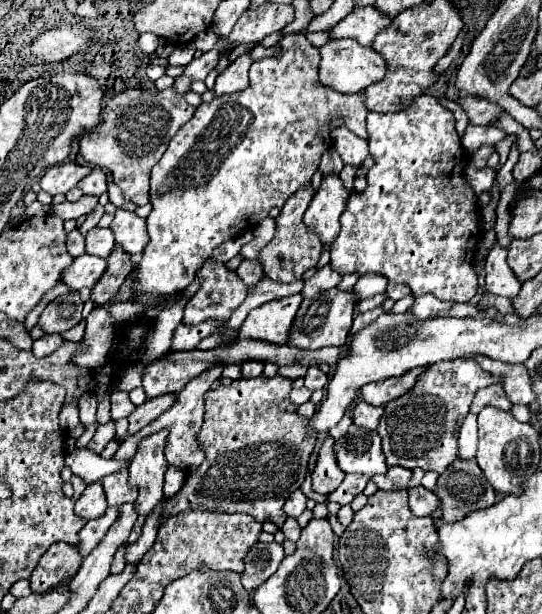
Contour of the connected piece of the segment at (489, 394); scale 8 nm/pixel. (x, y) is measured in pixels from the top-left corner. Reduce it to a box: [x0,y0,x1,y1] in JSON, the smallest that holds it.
[471,385,511,415]

